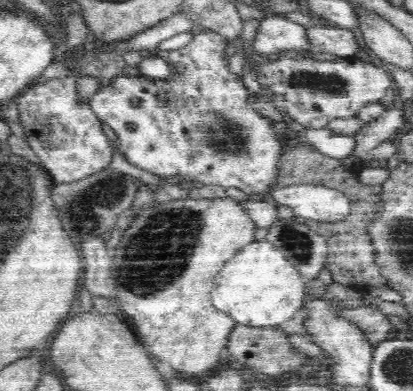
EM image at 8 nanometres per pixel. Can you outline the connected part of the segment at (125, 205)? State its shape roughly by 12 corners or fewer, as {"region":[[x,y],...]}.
{"region":[[117,170],[54,183],[64,231],[79,244],[114,231],[140,182]]}

